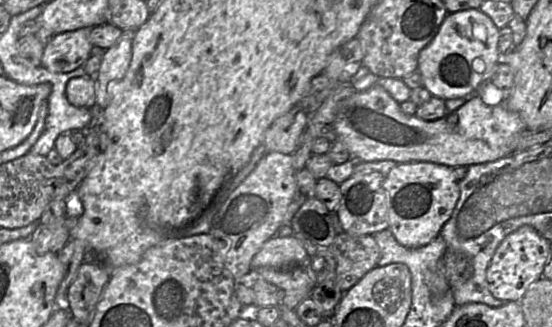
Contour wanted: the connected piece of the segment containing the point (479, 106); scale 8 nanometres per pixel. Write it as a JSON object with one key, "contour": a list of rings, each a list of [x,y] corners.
{"contour":[[[380,85],[363,91],[356,91],[339,103],[334,128],[337,140],[342,142],[352,158],[364,161],[393,160],[397,163],[426,161],[449,166],[470,166],[473,164],[496,161],[516,153],[517,138],[526,128],[521,117],[509,110],[505,101],[499,105],[486,104],[479,95],[470,94],[466,102],[444,117],[425,121],[415,115],[405,114],[400,104]]]}

